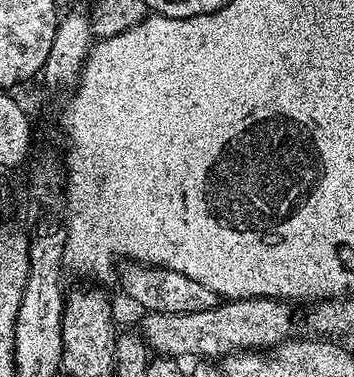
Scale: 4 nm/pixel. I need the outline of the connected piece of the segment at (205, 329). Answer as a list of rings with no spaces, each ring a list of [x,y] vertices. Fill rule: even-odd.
[[[275,297],[257,299],[233,299],[220,302],[205,313],[157,313],[146,312],[142,317],[141,334],[148,348],[156,356],[182,360],[183,355],[195,357],[222,357],[234,351],[258,351],[274,349],[284,339],[292,338],[291,311],[286,302]]]

